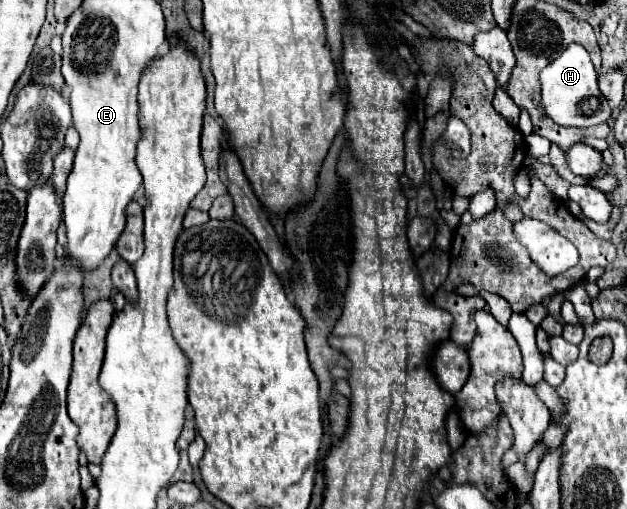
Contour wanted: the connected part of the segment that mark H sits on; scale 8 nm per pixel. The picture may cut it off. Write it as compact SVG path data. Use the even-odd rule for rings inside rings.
M571 43L563 55L559 55L541 71L541 95L547 115L565 127L593 127L609 121L611 117L607 99L601 99L601 91L597 87L597 71L589 59L589 53L577 43Z

